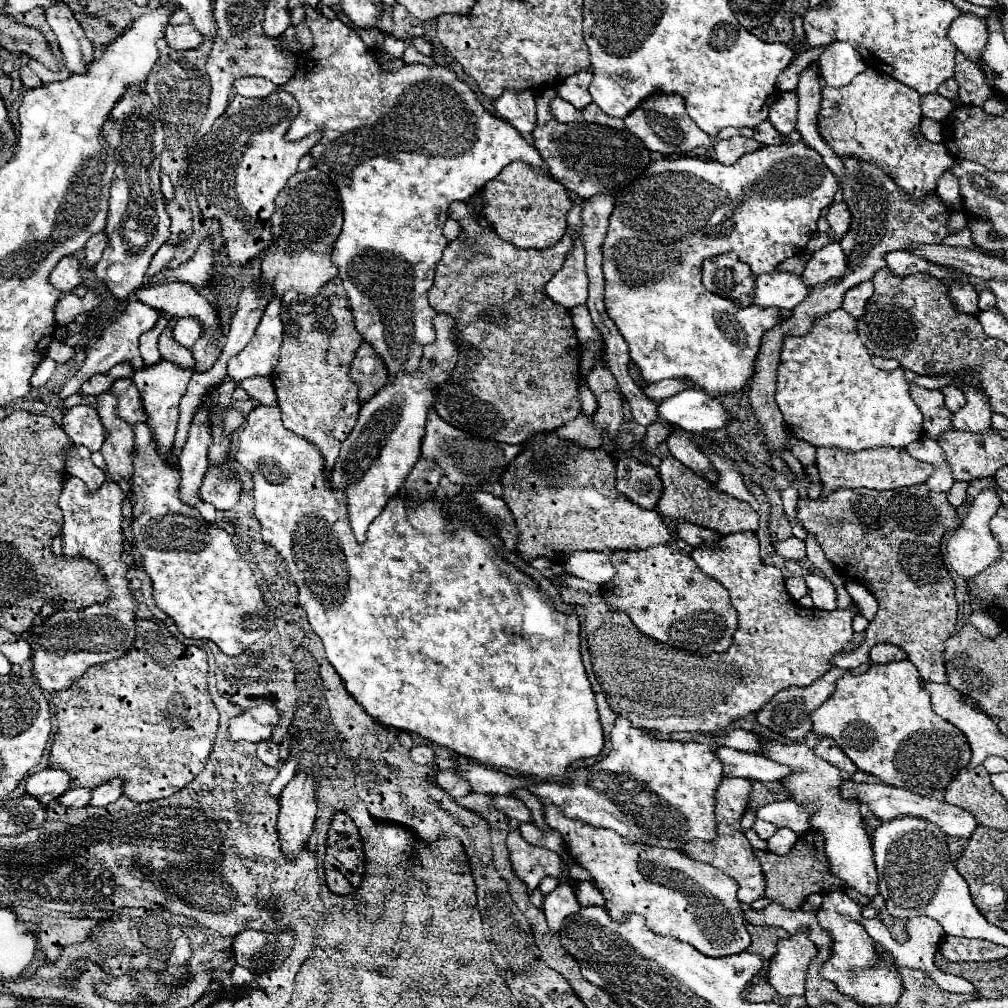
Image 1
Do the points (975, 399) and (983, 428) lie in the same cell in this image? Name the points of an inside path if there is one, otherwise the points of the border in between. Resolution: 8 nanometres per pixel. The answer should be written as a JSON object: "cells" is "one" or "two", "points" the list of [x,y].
{"cells":"one","points":[[976,414]]}

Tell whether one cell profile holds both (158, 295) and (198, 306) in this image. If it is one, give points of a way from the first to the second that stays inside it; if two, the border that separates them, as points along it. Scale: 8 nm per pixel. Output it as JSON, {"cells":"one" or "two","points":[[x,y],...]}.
{"cells":"one","points":[[177,300]]}

